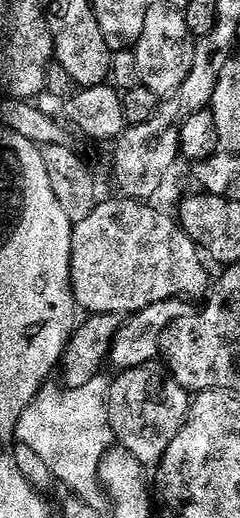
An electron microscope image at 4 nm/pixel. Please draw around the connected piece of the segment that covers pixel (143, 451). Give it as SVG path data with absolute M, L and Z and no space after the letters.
M150 361L143 365L135 365L126 371L118 371L108 380L108 384L109 392L106 394L105 404L114 440L124 451L131 453L135 461L142 465L156 465L163 457L167 445L171 445L171 437L175 437L175 433L181 428L189 408L190 392L181 387L179 381L173 379L164 363L160 361Z

